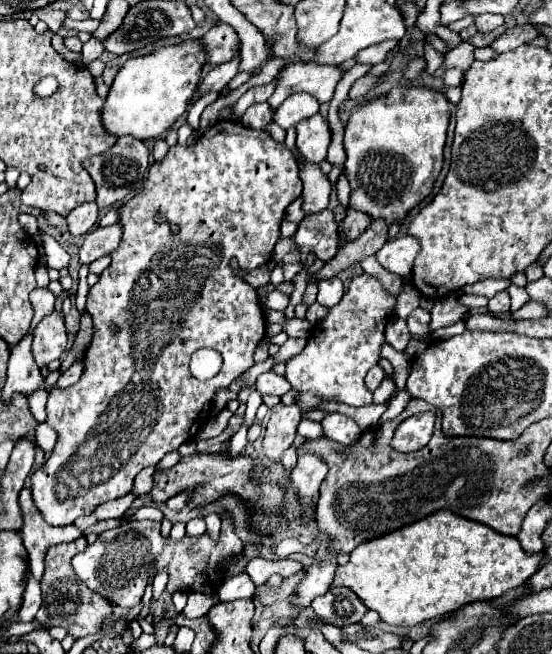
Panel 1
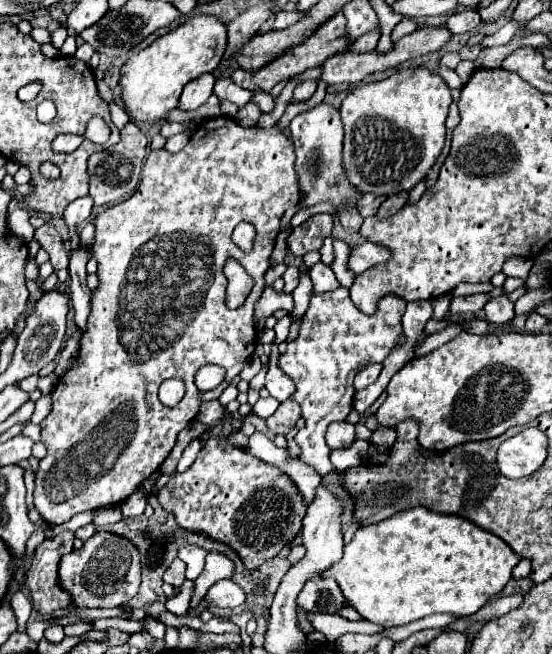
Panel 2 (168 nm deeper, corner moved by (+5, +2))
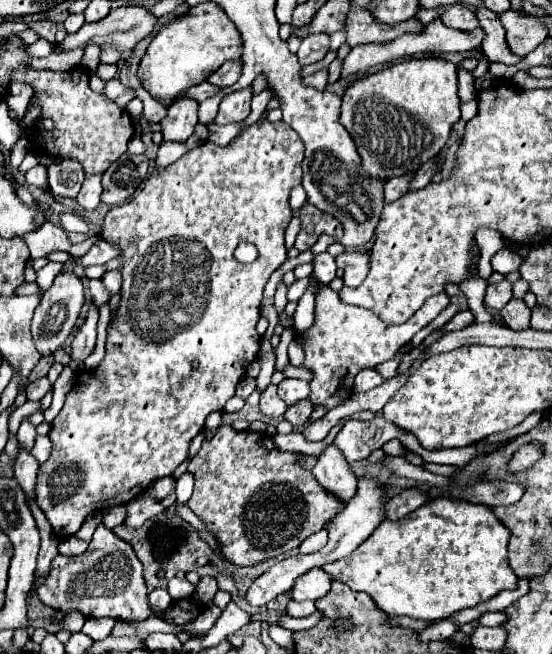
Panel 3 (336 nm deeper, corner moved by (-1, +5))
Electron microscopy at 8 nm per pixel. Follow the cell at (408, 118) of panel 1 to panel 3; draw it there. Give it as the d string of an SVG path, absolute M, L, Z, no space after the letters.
M411 58L353 82L343 96L341 124L347 128L357 146L363 174L367 174L369 178L389 180L417 172L423 162L429 162L439 154L439 150L449 138L451 126L461 118L459 102L461 100L457 96L455 64L443 58Z

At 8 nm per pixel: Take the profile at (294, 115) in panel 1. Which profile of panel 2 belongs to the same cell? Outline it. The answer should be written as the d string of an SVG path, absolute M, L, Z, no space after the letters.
M301 81L297 87L295 87L295 99L297 101L305 101L305 99L309 99L313 93L315 93L315 89L317 89L317 83L315 81Z

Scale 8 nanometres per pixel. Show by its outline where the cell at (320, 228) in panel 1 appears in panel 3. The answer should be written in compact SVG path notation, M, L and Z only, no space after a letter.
M305 204L299 210L299 218L301 218L301 232L297 234L297 240L295 240L295 248L299 252L309 250L323 232L333 236L335 240L339 240L343 236L341 222L331 218L331 214L315 210L315 206L311 206L311 204Z

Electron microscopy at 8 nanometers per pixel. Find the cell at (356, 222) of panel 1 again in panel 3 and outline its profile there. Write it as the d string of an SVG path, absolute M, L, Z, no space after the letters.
M409 176L405 178L393 178L393 180L387 180L385 182L385 202L393 202L393 200L397 200L397 198L401 198L405 192L407 192L407 188L409 188Z

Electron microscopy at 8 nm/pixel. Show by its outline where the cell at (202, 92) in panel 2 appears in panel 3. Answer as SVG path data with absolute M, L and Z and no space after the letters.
M179 98L169 106L169 114L165 120L161 120L161 132L165 140L183 142L187 140L195 126L197 126L197 108L199 102L193 98Z

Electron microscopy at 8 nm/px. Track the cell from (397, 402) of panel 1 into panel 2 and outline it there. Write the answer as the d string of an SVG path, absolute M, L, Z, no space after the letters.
M379 427L377 431L373 431L373 445L383 445L387 449L391 449L395 445L395 431L389 427Z

